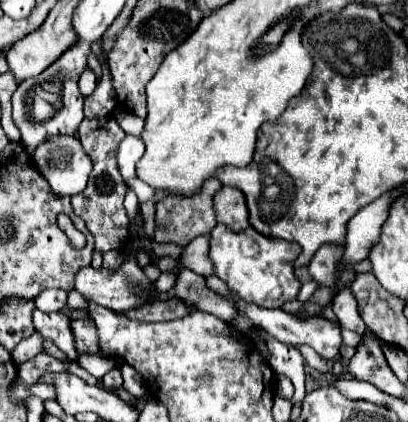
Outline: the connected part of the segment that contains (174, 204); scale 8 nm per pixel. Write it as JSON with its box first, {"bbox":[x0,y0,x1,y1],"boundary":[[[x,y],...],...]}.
{"bbox":[155,179,221,247],"boundary":[[[209,179],[203,189],[199,193],[199,197],[191,197],[191,199],[183,199],[183,197],[165,197],[163,201],[157,203],[157,213],[155,213],[155,241],[157,243],[179,243],[181,247],[185,247],[191,239],[209,233],[215,227],[215,211],[211,207],[213,201],[213,193],[221,187],[221,183],[217,179]]]}

